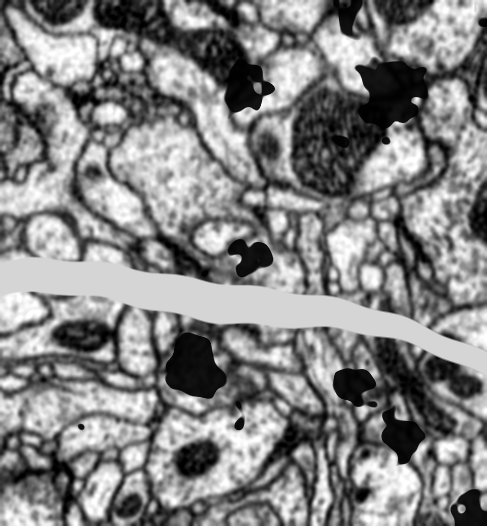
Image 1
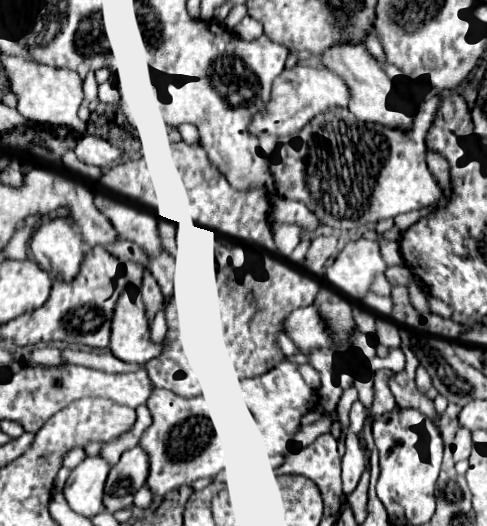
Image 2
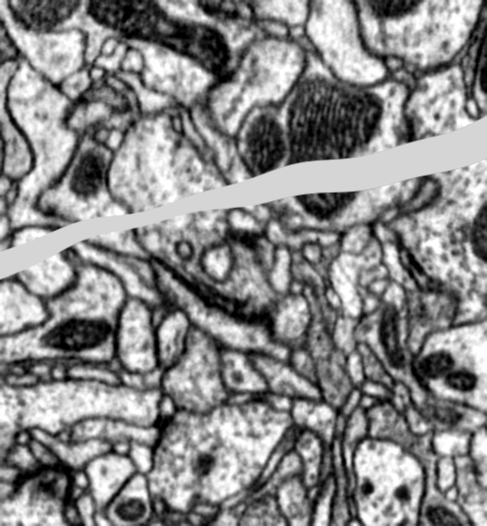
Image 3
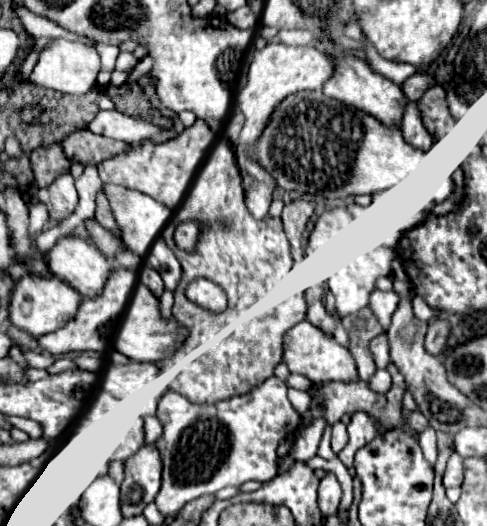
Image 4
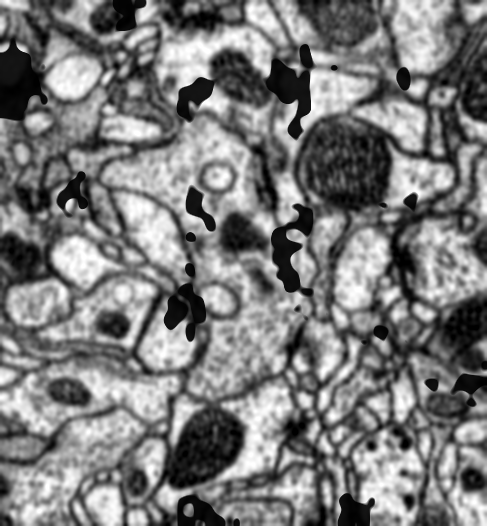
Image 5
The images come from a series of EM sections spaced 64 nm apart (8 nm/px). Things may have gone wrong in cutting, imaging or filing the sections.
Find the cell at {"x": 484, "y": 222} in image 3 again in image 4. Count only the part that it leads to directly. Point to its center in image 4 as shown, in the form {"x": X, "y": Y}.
{"x": 463, "y": 273}

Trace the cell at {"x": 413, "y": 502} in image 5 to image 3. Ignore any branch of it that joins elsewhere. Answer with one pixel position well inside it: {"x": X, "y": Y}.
{"x": 390, "y": 484}

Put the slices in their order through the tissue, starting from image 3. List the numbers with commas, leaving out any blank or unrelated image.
3, 1, 2, 4, 5

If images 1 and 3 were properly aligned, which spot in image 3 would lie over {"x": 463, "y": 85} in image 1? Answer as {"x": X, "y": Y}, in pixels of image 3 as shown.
{"x": 455, "y": 75}

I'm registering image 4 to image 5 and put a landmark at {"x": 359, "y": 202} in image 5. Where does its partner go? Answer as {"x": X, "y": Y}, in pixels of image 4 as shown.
{"x": 333, "y": 183}

